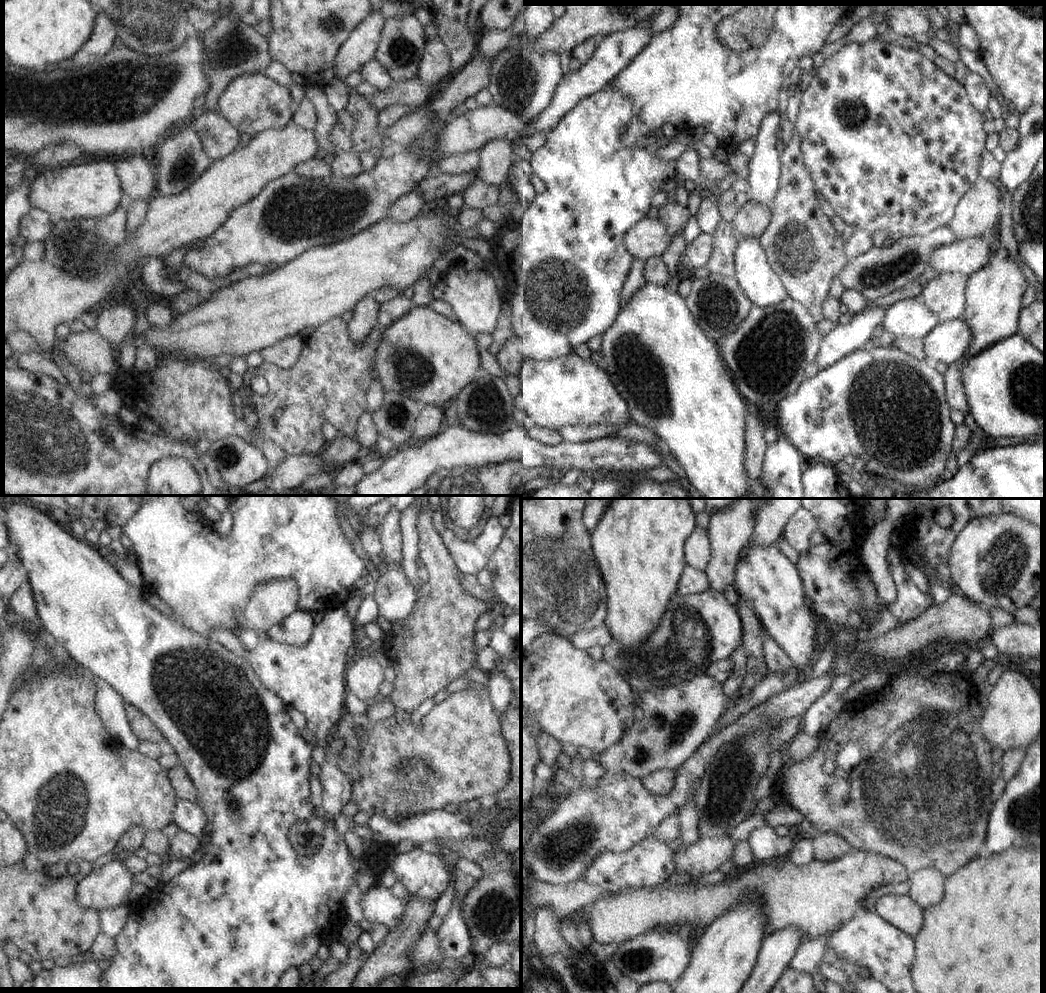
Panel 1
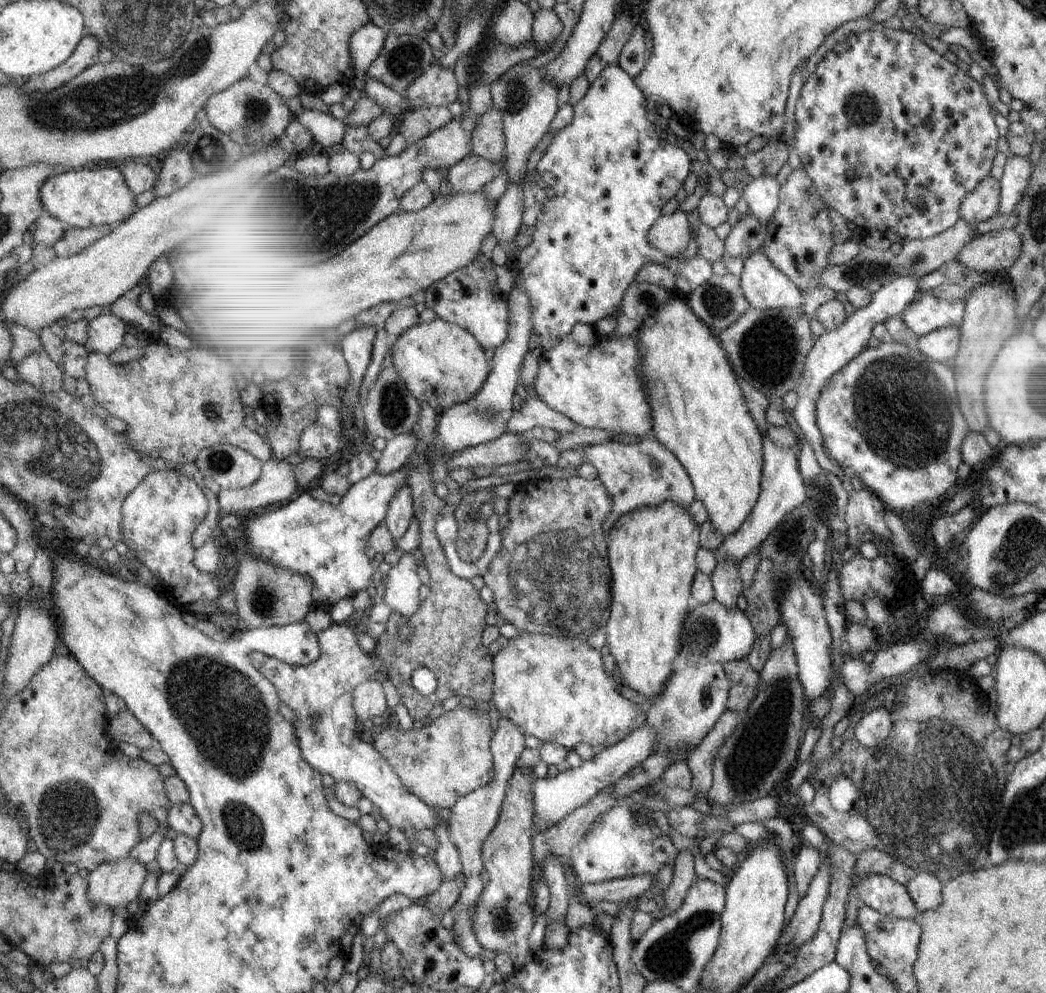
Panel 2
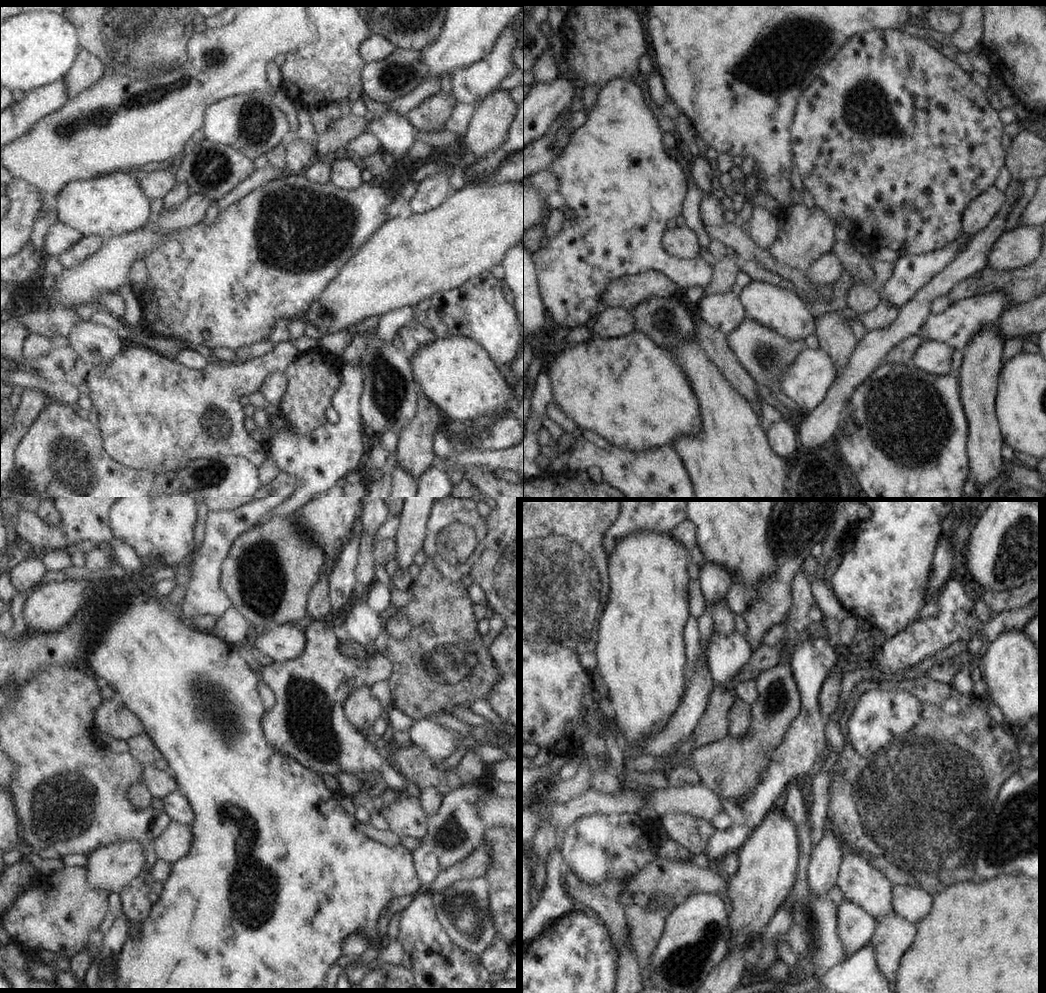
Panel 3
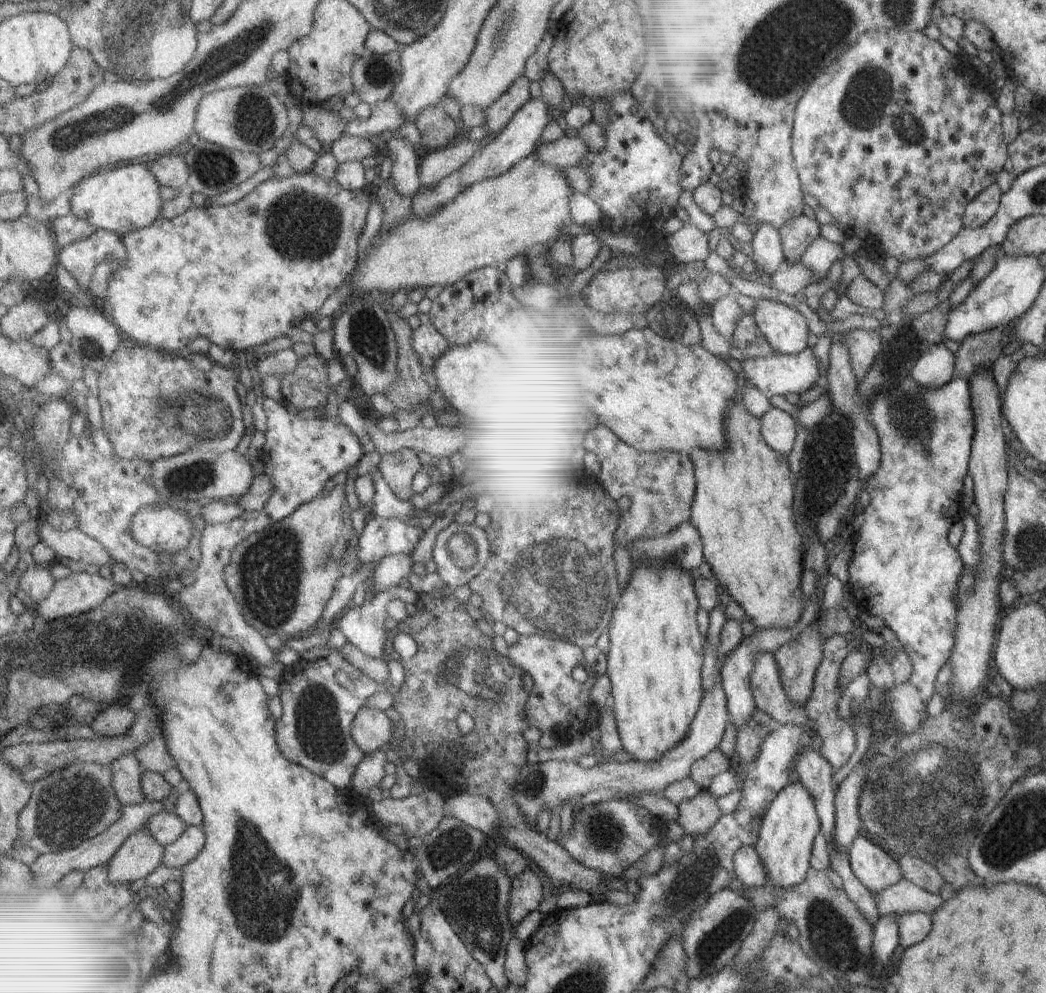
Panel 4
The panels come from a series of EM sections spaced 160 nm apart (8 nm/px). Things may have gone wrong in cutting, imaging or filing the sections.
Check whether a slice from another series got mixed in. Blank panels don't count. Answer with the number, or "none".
none

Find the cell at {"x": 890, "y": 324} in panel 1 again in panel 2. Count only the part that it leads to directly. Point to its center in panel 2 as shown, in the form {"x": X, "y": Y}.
{"x": 924, "y": 315}

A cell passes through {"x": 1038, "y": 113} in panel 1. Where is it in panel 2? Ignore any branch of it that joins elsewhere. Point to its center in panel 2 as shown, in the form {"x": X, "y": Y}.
{"x": 1017, "y": 170}

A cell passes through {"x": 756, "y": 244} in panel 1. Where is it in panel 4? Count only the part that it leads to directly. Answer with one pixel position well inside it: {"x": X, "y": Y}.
{"x": 784, "y": 329}

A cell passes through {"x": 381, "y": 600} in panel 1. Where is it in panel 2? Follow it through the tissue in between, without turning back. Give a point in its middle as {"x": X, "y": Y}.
{"x": 403, "y": 594}

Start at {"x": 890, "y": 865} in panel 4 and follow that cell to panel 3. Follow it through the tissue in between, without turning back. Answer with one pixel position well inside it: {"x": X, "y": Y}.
{"x": 864, "y": 886}

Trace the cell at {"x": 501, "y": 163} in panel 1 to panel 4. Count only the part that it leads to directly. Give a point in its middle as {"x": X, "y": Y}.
{"x": 498, "y": 115}

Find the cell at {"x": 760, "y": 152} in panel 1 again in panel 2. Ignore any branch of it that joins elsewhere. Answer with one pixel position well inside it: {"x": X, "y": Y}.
{"x": 761, "y": 195}

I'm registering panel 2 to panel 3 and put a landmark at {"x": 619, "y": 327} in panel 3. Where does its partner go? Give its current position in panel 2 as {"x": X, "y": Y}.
{"x": 619, "y": 322}

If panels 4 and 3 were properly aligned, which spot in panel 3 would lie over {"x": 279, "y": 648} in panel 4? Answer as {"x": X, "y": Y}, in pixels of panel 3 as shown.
{"x": 272, "y": 643}

